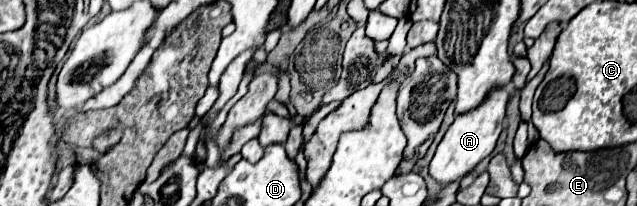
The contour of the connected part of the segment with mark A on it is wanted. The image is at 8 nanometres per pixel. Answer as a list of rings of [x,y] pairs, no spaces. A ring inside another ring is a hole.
[[[506,88],[500,90],[492,90],[490,96],[474,110],[456,116],[456,120],[452,122],[452,126],[448,128],[448,132],[444,134],[442,142],[436,148],[436,154],[428,166],[430,176],[442,184],[448,186],[452,182],[462,180],[466,174],[470,174],[478,162],[482,162],[486,156],[492,154],[492,150],[496,148],[498,136],[502,132],[502,122],[504,122],[504,112],[506,112],[506,102],[508,102],[510,94],[506,92]]]

